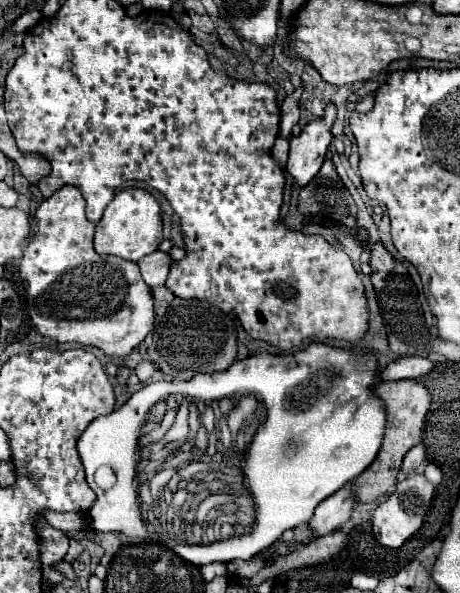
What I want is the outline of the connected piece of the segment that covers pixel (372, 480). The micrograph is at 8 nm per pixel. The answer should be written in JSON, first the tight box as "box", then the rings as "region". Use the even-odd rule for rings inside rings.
{"box":[352,379,432,503],"region":[[[404,379],[404,381],[382,381],[382,383],[376,383],[372,391],[374,391],[376,397],[382,397],[382,401],[386,405],[386,421],[388,423],[386,423],[384,441],[382,441],[382,447],[380,447],[376,459],[372,461],[372,465],[364,473],[360,473],[356,477],[356,481],[352,485],[358,501],[362,501],[362,503],[374,501],[380,495],[386,495],[386,493],[394,491],[396,475],[400,471],[400,463],[402,463],[406,451],[422,441],[426,413],[428,413],[430,403],[432,403],[430,391],[422,383],[410,381],[410,379]]]}

